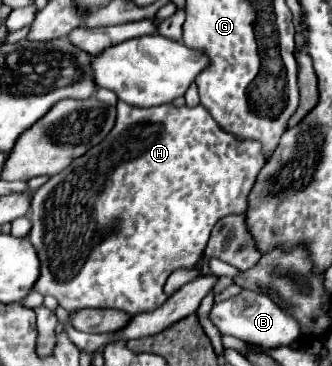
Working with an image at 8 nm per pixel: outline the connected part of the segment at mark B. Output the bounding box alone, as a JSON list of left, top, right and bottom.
[208,291,300,347]

